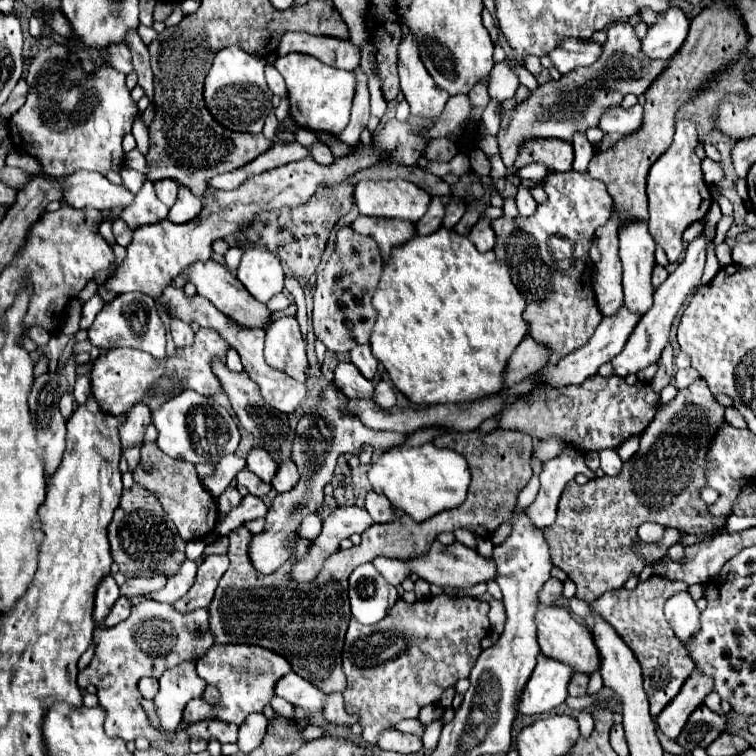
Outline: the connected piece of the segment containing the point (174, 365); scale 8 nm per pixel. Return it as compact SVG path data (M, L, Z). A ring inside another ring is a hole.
M205 327L195 333L193 347L177 349L177 353L165 361L157 361L149 357L149 353L141 353L137 349L111 349L101 353L91 367L91 393L101 405L101 411L111 415L127 415L137 403L143 403L155 411L165 401L187 389L213 397L221 391L221 385L217 385L217 377L209 371L209 357L225 357L227 349L229 347L225 347L225 341L215 331Z

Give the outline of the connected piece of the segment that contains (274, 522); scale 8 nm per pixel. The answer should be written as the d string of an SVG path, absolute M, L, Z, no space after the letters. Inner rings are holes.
M331 383L321 389L321 403L319 409L313 413L305 413L297 427L295 427L295 439L291 449L291 459L299 469L301 479L297 485L285 493L279 493L273 499L273 505L265 517L265 529L259 535L253 535L249 543L249 559L251 565L259 573L275 573L287 559L295 553L295 545L299 539L299 525L309 515L315 513L317 507L323 503L323 487L331 481L337 459L341 453L359 453L363 445L371 445L377 451L389 451L393 447L399 447L407 441L405 433L397 431L375 431L365 427L349 409L347 409L347 397Z

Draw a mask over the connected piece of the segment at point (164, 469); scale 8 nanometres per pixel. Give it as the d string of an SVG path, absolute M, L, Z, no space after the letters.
M145 443L141 447L141 463L137 465L133 477L141 487L159 495L165 513L173 519L185 541L203 539L215 529L219 515L217 503L211 497L211 493L201 485L195 465L167 457L165 453L161 453L161 449L157 449L157 443Z

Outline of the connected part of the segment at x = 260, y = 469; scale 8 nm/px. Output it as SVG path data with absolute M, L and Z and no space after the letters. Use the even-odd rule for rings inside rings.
M253 447L247 455L247 469L261 477L265 483L269 483L273 479L273 473L277 471L277 463L263 447Z

